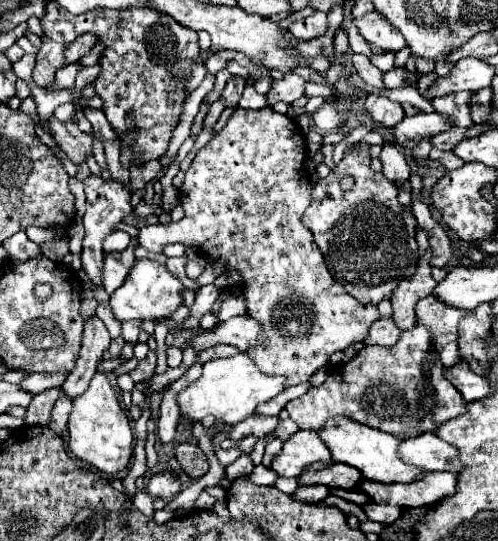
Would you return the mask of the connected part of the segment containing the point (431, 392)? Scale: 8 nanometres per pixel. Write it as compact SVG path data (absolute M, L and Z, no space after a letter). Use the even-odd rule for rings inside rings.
M421 325L413 327L411 331L403 331L393 347L363 347L351 361L331 371L321 387L309 389L303 397L293 399L285 409L299 425L299 429L319 431L327 419L335 415L347 415L349 419L355 419L383 433L391 433L399 439L413 439L415 435L435 431L443 421L449 421L467 411L459 391L443 375L443 363L431 347L429 329ZM405 389L411 395L427 395L427 413L413 413L409 411L411 405L401 407L401 393L405 393Z

